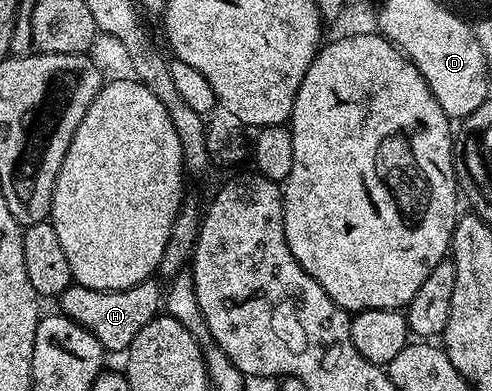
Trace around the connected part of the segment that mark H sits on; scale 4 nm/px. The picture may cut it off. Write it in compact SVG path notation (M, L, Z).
M150 278L131 286L127 290L104 292L91 290L82 284L72 283L67 290L63 290L59 297L60 315L79 322L87 331L96 334L97 340L107 352L128 351L131 342L162 311L163 288L156 284L156 279Z

